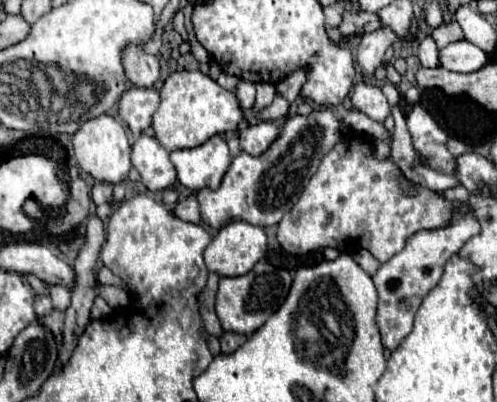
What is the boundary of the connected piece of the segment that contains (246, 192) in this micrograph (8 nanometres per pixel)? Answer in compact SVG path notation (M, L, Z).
M315 107L311 111L311 115L293 115L285 121L279 137L271 143L271 147L267 151L263 151L261 155L249 155L245 151L241 151L229 171L225 173L221 187L217 191L213 189L201 189L197 193L199 197L199 205L201 205L201 217L203 223L209 225L211 229L221 229L225 225L229 225L231 221L245 221L257 227L269 227L269 225L277 225L281 221L281 217L287 213L287 175L289 175L289 209L297 203L301 191L307 187L309 179L315 175L321 159L325 153L329 153L343 137L343 123L337 119L337 115L329 109L329 107Z

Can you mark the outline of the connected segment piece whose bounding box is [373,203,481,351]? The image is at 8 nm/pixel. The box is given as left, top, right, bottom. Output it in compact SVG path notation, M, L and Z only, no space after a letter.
M453 203L453 213L451 213L451 219L447 225L437 227L437 229L421 229L421 231L413 233L405 241L405 247L377 269L377 273L373 275L377 295L379 295L375 321L379 327L379 333L381 333L383 347L393 351L399 347L401 339L405 339L405 335L409 335L409 331L413 329L413 317L415 317L423 297L441 279L443 267L449 261L449 257L459 253L459 249L479 231L481 231L481 227L479 227L479 221L477 221L473 209L469 207L467 211L463 211L457 203Z

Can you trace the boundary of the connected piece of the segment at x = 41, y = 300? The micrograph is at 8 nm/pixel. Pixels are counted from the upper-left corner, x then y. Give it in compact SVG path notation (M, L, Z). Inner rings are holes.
M37 295L37 297L35 297L35 303L33 303L33 309L35 309L35 313L37 313L39 319L45 317L45 315L49 315L49 313L53 311L51 297L41 297L41 295Z

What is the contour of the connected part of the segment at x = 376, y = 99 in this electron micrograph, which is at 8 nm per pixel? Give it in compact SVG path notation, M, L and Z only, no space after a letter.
M359 81L353 85L351 103L357 111L365 113L369 119L379 121L379 123L383 123L385 117L389 115L389 103L383 91L369 81Z

